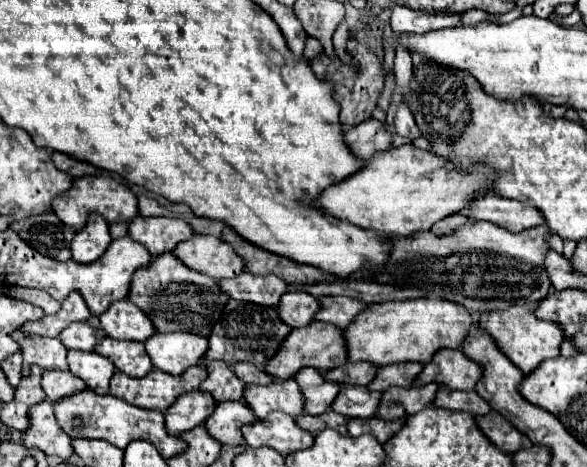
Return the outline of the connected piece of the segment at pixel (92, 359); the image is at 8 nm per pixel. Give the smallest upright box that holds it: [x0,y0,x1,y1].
[68,351,114,395]

